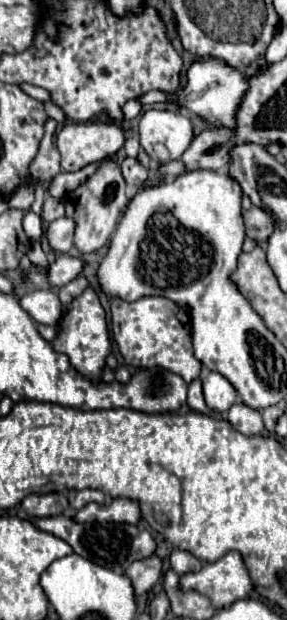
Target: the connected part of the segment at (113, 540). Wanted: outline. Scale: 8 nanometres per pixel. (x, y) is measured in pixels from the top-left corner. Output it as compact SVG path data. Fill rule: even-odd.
M59 514L59 516L51 516L51 518L27 518L27 520L31 520L35 526L39 526L39 530L45 530L49 534L55 534L57 538L63 538L73 548L75 554L79 554L99 566L115 570L119 574L123 574L127 570L127 566L131 566L131 562L149 558L157 548L151 532L141 526L109 524L109 522L103 522L103 524L101 522L75 522L75 518L67 516L67 514Z

